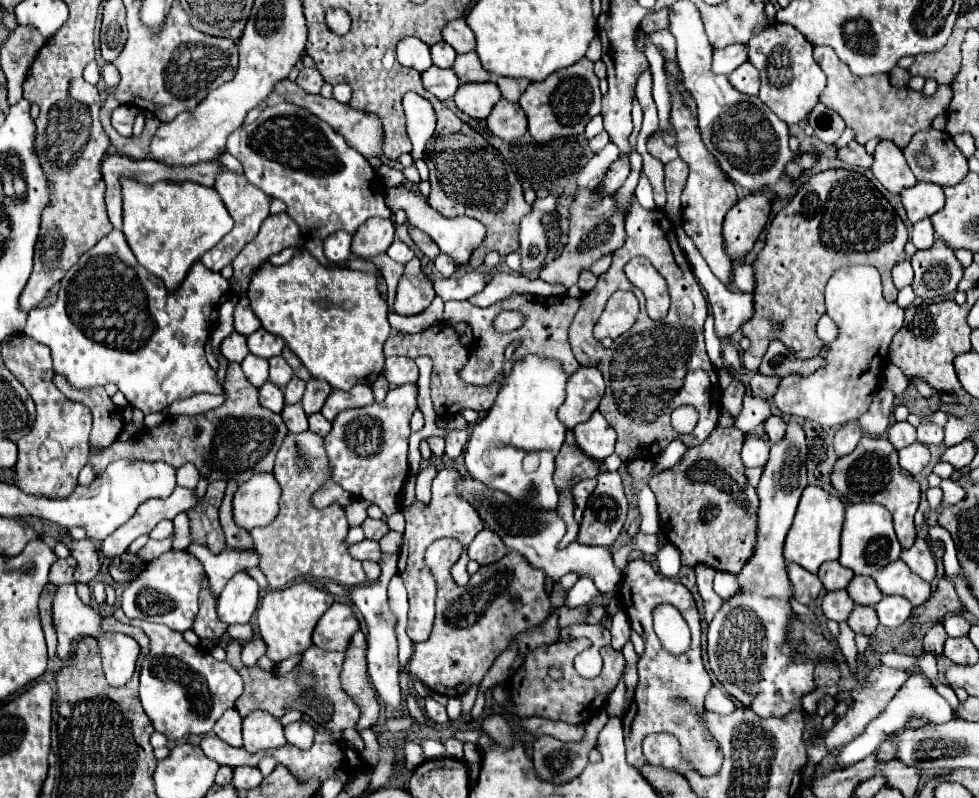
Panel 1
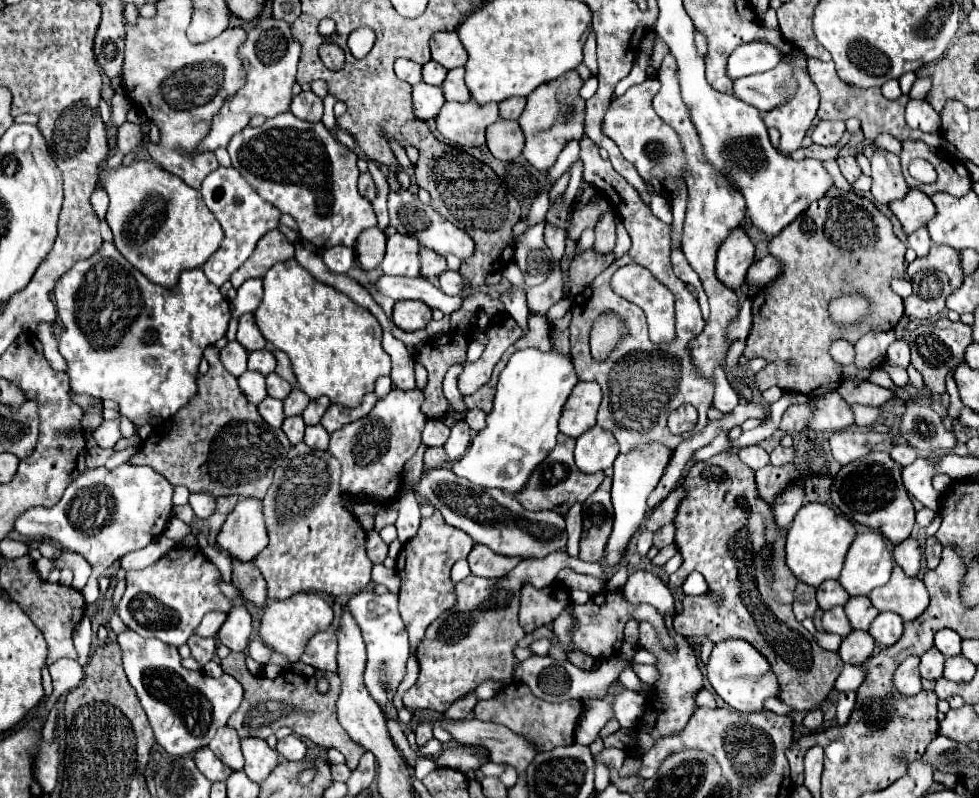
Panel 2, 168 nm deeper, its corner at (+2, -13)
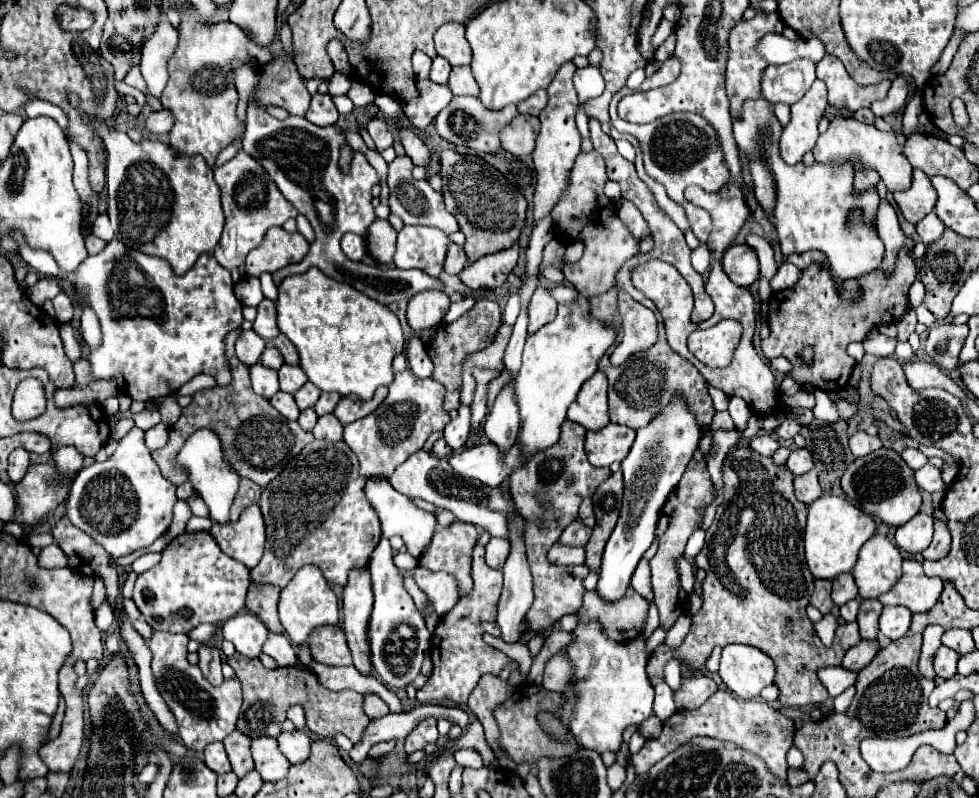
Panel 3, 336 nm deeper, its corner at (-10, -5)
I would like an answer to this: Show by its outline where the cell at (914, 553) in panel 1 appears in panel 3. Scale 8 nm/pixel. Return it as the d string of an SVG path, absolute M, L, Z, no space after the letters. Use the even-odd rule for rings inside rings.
M918 513L914 519L910 519L908 523L900 525L896 529L896 545L910 553L910 555L918 555L922 553L928 545L930 545L930 539L932 539L932 523L934 519L930 515L924 515L924 513Z

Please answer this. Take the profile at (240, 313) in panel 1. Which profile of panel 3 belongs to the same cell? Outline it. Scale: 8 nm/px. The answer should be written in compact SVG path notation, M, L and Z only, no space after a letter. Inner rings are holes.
M264 299L258 305L258 317L254 321L254 331L264 337L266 341L274 339L276 335L280 335L278 325L276 325L276 303L270 299Z

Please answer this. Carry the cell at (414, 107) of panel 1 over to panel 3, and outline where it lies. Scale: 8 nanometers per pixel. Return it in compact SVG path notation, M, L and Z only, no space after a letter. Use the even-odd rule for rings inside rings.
M430 79L416 81L416 89L418 97L406 101L402 109L410 125L418 131L424 131L434 121L434 117L450 103L452 93L446 85L434 85Z

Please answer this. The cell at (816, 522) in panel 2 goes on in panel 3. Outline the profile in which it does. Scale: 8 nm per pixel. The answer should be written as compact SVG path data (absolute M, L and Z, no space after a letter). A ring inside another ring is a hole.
M822 495L808 507L808 525L804 531L804 547L806 547L806 561L816 579L834 579L840 573L852 571L860 547L876 533L876 523L870 515L862 513L858 507L854 507L850 501L836 497L836 495Z

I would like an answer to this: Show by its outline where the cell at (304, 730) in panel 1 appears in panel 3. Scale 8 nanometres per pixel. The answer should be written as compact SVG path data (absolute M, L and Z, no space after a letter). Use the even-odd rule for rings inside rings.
M292 731L292 733L280 733L278 735L278 747L282 755L292 763L304 763L310 755L310 737L304 731Z

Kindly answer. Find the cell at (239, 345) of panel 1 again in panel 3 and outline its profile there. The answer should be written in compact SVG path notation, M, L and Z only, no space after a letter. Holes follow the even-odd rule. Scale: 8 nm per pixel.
M252 329L242 331L242 335L236 341L236 357L246 365L254 365L260 361L264 347L266 341L260 335L256 335Z

